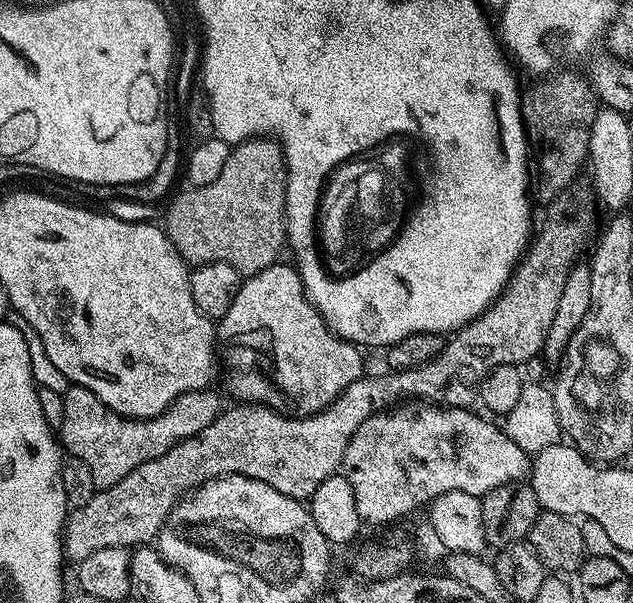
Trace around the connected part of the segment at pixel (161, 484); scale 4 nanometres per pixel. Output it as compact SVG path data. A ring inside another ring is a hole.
M565 190L547 205L548 217L544 225L539 225L528 251L517 265L511 280L503 294L489 306L476 320L461 328L445 343L443 350L430 362L405 372L389 371L388 376L365 375L356 380L331 404L312 416L289 416L267 408L265 404L245 404L236 402L233 408L225 407L214 422L198 434L178 442L166 454L157 460L142 462L138 470L126 474L122 482L109 488L93 491L93 496L81 508L73 507L68 519L64 521L64 555L69 561L79 562L90 558L94 550L107 548L135 549L137 546L148 546L155 541L162 530L164 519L172 513L173 508L188 495L189 492L205 484L208 480L216 480L219 476L252 476L255 480L274 486L278 494L286 494L301 502L311 501L314 490L322 486L326 478L337 475L341 471L346 446L354 438L354 434L362 422L366 422L377 410L388 410L393 406L411 398L416 402L427 402L445 408L468 408L477 403L480 387L484 379L498 366L514 364L524 366L527 360L539 357L544 350L544 339L554 323L554 314L558 311L558 302L562 298L562 290L566 286L566 278L570 270L581 259L580 251L584 248L584 240L591 241L596 228L595 203L588 204L584 196L573 190Z

